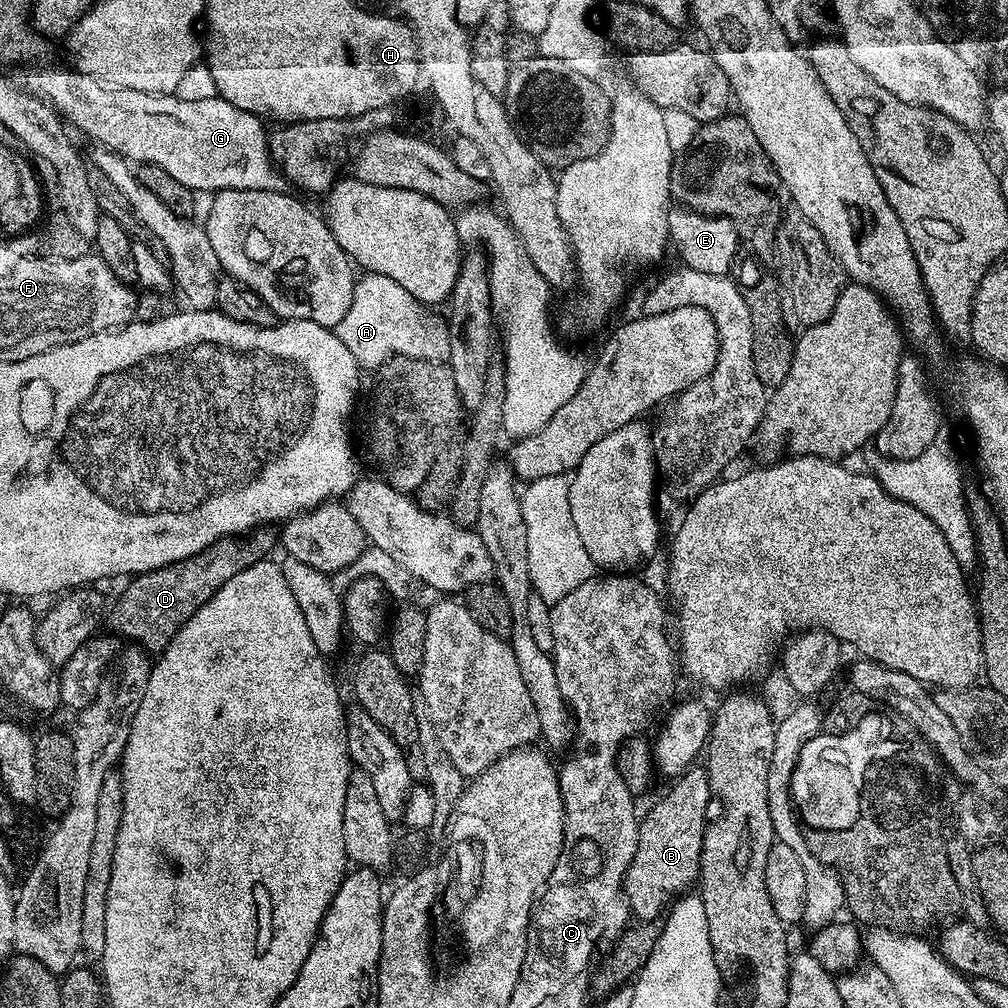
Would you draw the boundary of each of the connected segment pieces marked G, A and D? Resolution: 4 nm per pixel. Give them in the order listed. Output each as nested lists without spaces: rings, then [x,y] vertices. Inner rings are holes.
[[[32,66],[27,69],[28,72],[22,81],[24,91],[31,96],[36,96],[37,99],[44,101],[52,107],[56,115],[63,118],[73,129],[77,128],[80,132],[85,132],[90,139],[93,140],[93,145],[106,148],[109,152],[117,152],[119,156],[124,157],[129,162],[135,162],[137,165],[153,164],[154,166],[162,166],[162,170],[166,170],[166,174],[178,178],[178,182],[182,182],[182,186],[192,189],[193,193],[201,194],[200,192],[208,192],[207,194],[215,194],[222,190],[270,190],[271,192],[282,192],[286,188],[286,180],[281,173],[281,169],[274,163],[274,156],[268,153],[268,136],[264,133],[261,117],[250,114],[246,110],[238,110],[238,106],[234,106],[230,102],[221,100],[219,95],[211,94],[212,96],[204,96],[201,100],[183,100],[180,94],[150,94],[142,90],[126,90],[122,86],[114,86],[107,84],[101,80],[96,80],[92,76],[87,76],[75,70],[67,72],[64,68],[40,68],[44,66]]]
[[[372,272],[361,275],[351,296],[350,308],[334,330],[339,341],[363,369],[380,367],[394,357],[447,363],[450,352],[447,325],[443,321],[424,317],[421,305],[412,295],[408,297],[408,304],[400,304],[400,312],[404,312],[404,316],[400,316],[400,312],[396,312],[396,304],[392,304],[392,300],[396,300],[396,288],[399,287],[386,275]],[[360,292],[364,292],[368,300],[356,300],[355,296],[360,296]]]
[[[261,526],[245,532],[243,536],[225,536],[182,562],[131,577],[125,583],[128,585],[117,598],[116,605],[113,608],[111,605],[111,631],[117,637],[125,636],[128,642],[135,642],[149,653],[163,652],[181,626],[199,608],[206,606],[206,602],[210,602],[210,598],[214,598],[214,594],[218,594],[218,590],[222,590],[222,586],[226,586],[234,574],[242,574],[246,566],[269,559],[273,555],[272,547],[277,547],[277,544],[277,533],[271,527]]]

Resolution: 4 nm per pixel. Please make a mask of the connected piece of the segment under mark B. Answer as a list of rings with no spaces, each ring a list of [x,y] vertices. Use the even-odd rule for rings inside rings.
[[[692,766],[671,781],[672,789],[639,821],[640,841],[629,873],[631,915],[637,921],[645,917],[655,921],[700,875],[702,838],[710,820],[708,800],[713,799],[708,774],[703,767]]]

